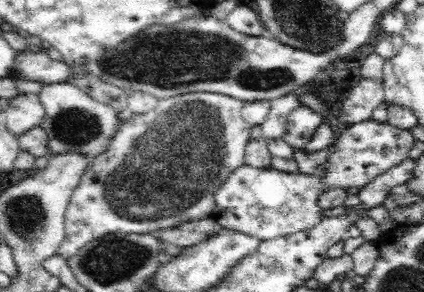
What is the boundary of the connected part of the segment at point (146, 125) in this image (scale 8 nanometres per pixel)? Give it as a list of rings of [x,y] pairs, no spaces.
[[[190,92],[184,95],[172,96],[166,99],[158,100],[154,109],[143,113],[142,115],[126,115],[122,123],[117,128],[108,149],[103,154],[98,155],[90,161],[88,167],[82,172],[78,185],[71,193],[68,207],[65,213],[64,225],[65,234],[57,254],[64,260],[72,257],[83,245],[90,243],[90,240],[100,239],[110,233],[123,233],[124,235],[132,234],[150,234],[151,231],[170,227],[174,224],[200,221],[209,219],[215,210],[214,193],[218,187],[226,181],[226,178],[243,163],[245,145],[251,140],[251,129],[253,126],[248,124],[243,118],[244,102],[234,99],[229,95],[222,95],[212,92]]]

